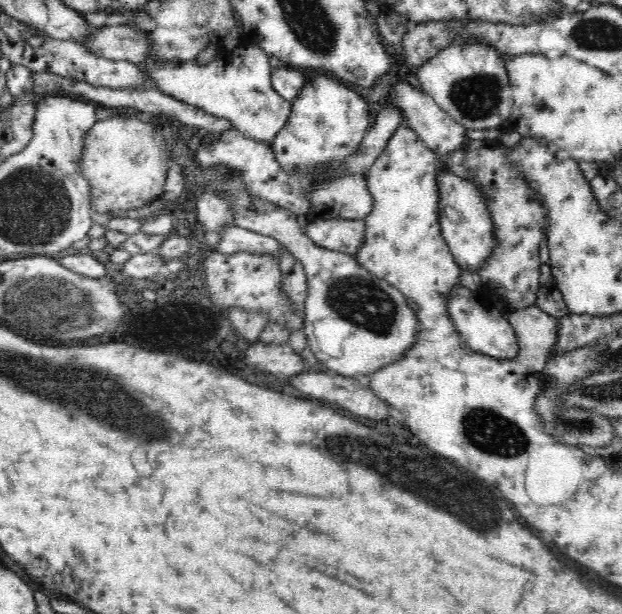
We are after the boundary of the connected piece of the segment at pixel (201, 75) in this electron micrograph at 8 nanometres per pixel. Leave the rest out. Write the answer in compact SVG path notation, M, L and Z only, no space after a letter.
M253 42L247 46L239 44L230 52L221 51L206 65L198 65L196 61L152 62L145 59L139 67L161 92L231 121L237 131L255 141L273 142L291 114L292 102L279 96L273 88L273 68L269 65L268 54Z

